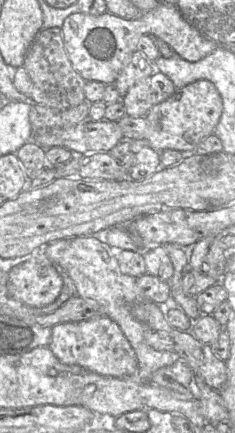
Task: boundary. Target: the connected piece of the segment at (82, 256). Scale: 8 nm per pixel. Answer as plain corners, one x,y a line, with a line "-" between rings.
102,235
60,239
44,246
41,254
52,264
59,264
67,271
73,281
75,294
86,300
96,301
102,308
103,316
110,317
120,326
136,353
138,371
135,378
142,382
150,382
155,371
170,366
179,359
175,351
157,351
146,343
145,336
149,329
131,313
134,302
146,299
136,284
137,277
120,271
117,252
105,242

